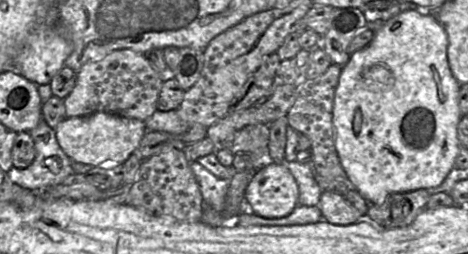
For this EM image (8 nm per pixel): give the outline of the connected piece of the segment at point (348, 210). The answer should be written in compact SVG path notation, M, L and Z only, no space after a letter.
M324 191L318 208L322 218L334 225L350 225L359 221L359 213L344 195L333 191Z

